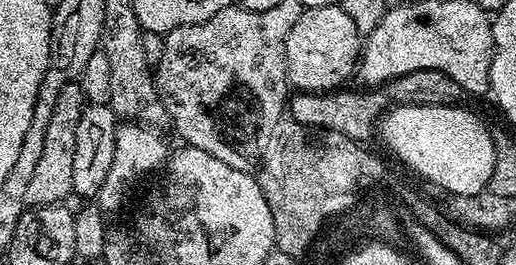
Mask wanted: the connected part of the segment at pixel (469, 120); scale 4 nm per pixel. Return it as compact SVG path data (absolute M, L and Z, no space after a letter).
M425 101L391 106L380 120L380 139L384 147L395 147L416 169L419 180L435 183L449 194L478 194L487 190L492 177L492 165L496 161L494 137L476 116L462 107L429 107Z

